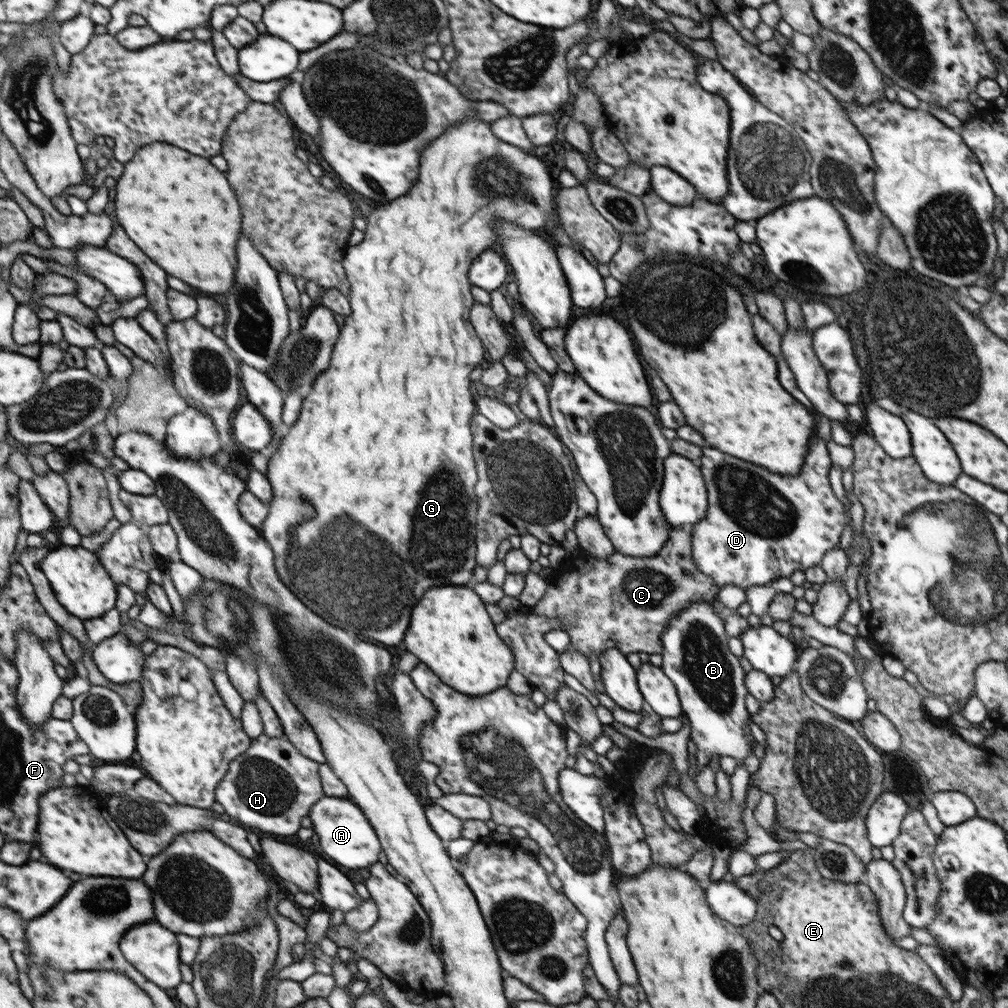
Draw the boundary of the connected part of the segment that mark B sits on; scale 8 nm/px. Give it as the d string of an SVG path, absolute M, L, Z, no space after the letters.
M694 601L684 607L676 618L670 620L669 626L662 634L663 652L660 654L662 656L660 669L674 684L683 714L690 720L689 740L696 744L698 752L695 755L697 760L695 766L698 768L708 766L714 756L730 756L742 763L743 759L753 754L752 744L755 740L749 729L752 715L745 705L749 694L744 684L747 672L740 666L740 660L730 652L728 639L728 634L724 630L724 620L718 618L713 603L706 601Z

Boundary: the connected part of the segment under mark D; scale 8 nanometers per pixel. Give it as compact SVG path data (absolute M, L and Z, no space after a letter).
M815 433L809 442L809 453L796 476L768 472L766 468L722 454L710 446L703 447L700 470L707 486L708 506L706 516L690 527L691 553L700 572L709 576L715 586L723 588L735 584L742 590L751 586L766 586L778 578L788 578L794 572L805 571L821 564L828 550L839 546L842 530L850 517L842 502L834 495L828 472L832 464L827 442Z

